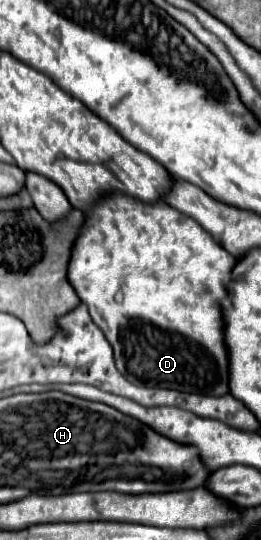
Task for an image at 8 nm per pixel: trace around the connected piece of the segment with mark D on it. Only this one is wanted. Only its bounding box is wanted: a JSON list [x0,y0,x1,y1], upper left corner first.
[69,199,237,395]

